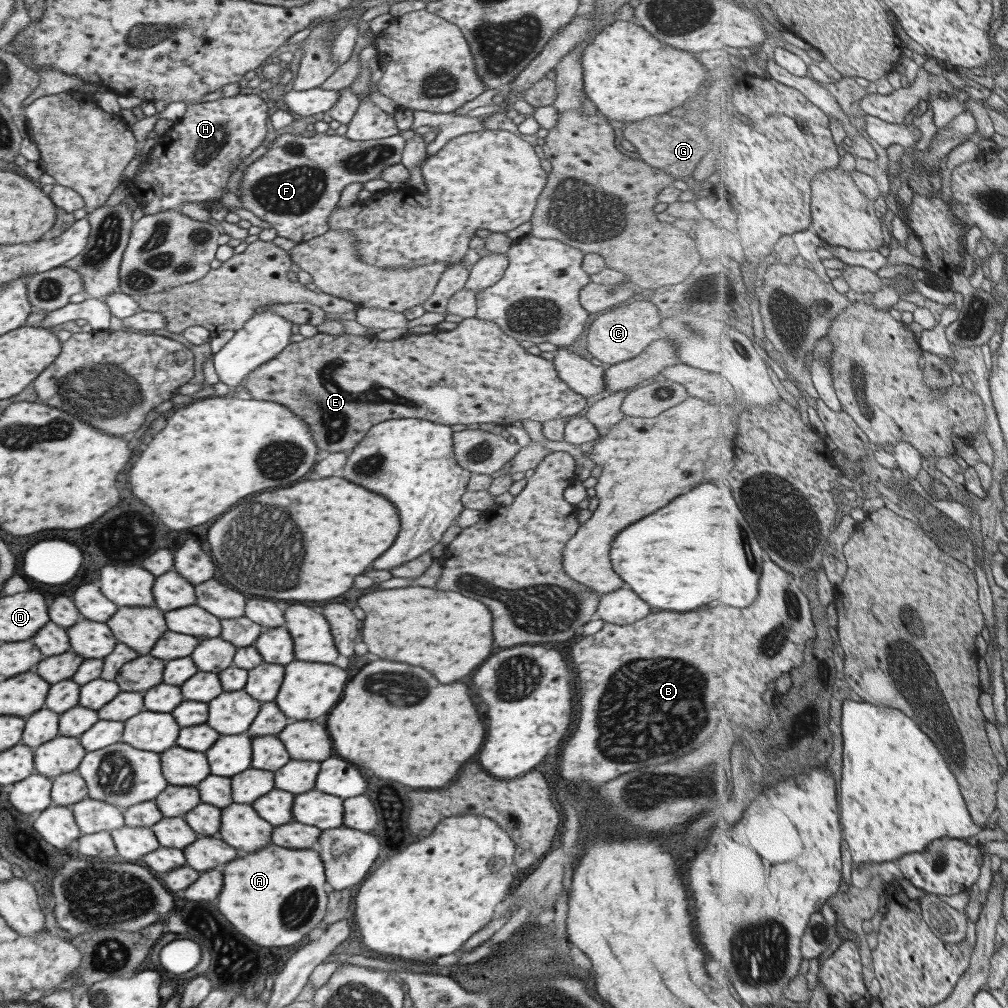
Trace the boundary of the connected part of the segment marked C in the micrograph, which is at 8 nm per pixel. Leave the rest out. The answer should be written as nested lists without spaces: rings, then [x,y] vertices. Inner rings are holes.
[[[634,301],[614,306],[610,312],[602,312],[586,332],[586,350],[605,366],[618,364],[638,356],[651,342],[661,337],[659,308],[652,301]]]

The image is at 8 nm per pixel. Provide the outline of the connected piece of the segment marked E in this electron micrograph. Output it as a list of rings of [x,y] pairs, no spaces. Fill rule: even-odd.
[[[465,318],[458,323],[458,326],[450,331],[437,330],[423,335],[411,335],[400,337],[392,341],[382,341],[374,336],[351,335],[331,335],[317,333],[316,335],[305,338],[301,342],[292,342],[282,349],[277,357],[270,359],[267,363],[257,366],[252,373],[248,374],[241,387],[248,388],[254,400],[269,400],[277,402],[282,406],[287,406],[294,411],[312,430],[314,442],[318,444],[319,450],[328,452],[342,452],[353,449],[358,442],[366,436],[372,426],[379,422],[390,419],[400,418],[419,418],[430,422],[441,423],[446,426],[454,424],[497,424],[506,427],[518,420],[532,420],[532,422],[546,422],[556,418],[570,418],[578,415],[586,408],[586,397],[574,392],[560,377],[551,360],[544,359],[540,355],[530,354],[520,342],[510,335],[507,335],[495,322],[476,318]]]

